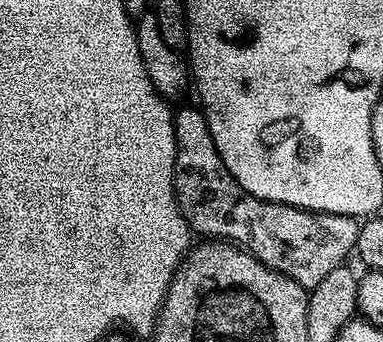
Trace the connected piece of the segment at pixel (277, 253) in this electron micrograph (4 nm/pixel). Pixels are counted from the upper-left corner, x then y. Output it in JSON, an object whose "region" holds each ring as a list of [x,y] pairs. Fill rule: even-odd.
{"region":[[[202,108],[178,109],[173,113],[175,123],[175,202],[179,204],[181,215],[187,221],[192,234],[203,239],[214,239],[229,245],[238,245],[257,258],[262,265],[274,273],[288,277],[302,289],[312,290],[339,265],[355,253],[359,238],[360,222],[354,217],[338,217],[328,213],[310,213],[307,209],[293,209],[288,205],[276,205],[271,201],[259,201],[252,193],[246,193],[238,185],[233,175],[223,166],[219,152],[215,149],[211,129]]]}

